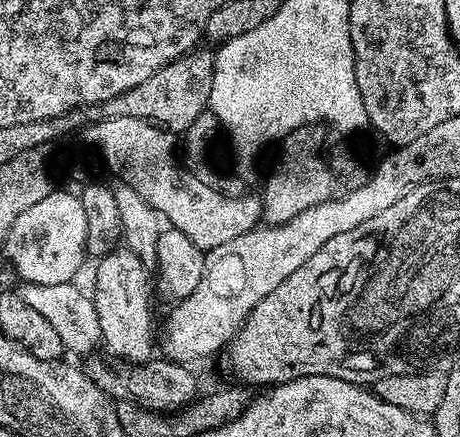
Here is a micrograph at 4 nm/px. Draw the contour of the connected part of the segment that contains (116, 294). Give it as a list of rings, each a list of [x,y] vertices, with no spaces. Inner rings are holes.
[[[115,247],[103,257],[97,258],[98,270],[94,273],[94,285],[98,290],[93,290],[92,296],[96,315],[100,319],[100,331],[102,332],[101,344],[111,349],[109,352],[115,358],[131,363],[146,363],[151,360],[150,352],[156,349],[156,329],[150,322],[150,285],[152,289],[152,277],[148,274],[148,267],[127,247]]]

